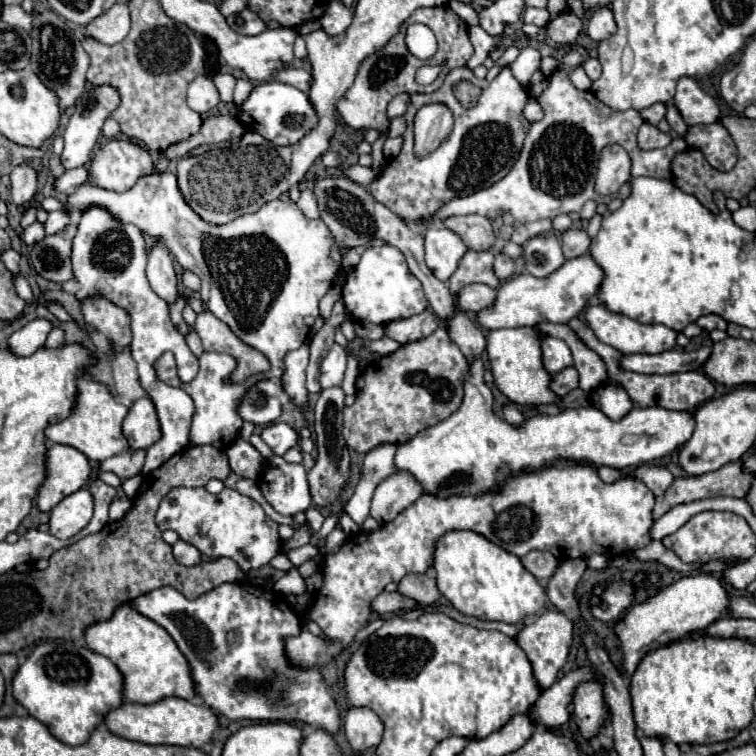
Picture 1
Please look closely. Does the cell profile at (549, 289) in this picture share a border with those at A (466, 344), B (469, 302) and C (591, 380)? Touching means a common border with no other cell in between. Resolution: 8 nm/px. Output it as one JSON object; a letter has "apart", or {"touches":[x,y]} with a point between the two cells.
{"A":{"touches":[479,326]},"B":{"touches":[488,306]},"C":{"touches":[550,322]}}

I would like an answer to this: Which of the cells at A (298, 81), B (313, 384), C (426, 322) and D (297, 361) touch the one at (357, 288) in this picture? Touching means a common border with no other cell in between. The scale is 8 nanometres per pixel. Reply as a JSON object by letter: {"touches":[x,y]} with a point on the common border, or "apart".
{"A":"apart","B":{"touches":[345,307]},"C":{"touches":[406,318]},"D":"apart"}

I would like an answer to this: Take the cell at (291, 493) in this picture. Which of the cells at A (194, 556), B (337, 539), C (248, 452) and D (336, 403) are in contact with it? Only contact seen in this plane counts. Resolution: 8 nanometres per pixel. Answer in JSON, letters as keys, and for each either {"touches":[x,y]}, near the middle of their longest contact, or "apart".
{"A":"apart","B":"apart","C":{"touches":[261,471]},"D":{"touches":[308,488]}}

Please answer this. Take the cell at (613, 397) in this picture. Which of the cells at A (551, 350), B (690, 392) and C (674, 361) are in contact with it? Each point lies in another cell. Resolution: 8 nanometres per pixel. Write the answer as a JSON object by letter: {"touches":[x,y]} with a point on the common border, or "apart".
{"A":"apart","B":{"touches":[625,391]},"C":"apart"}

